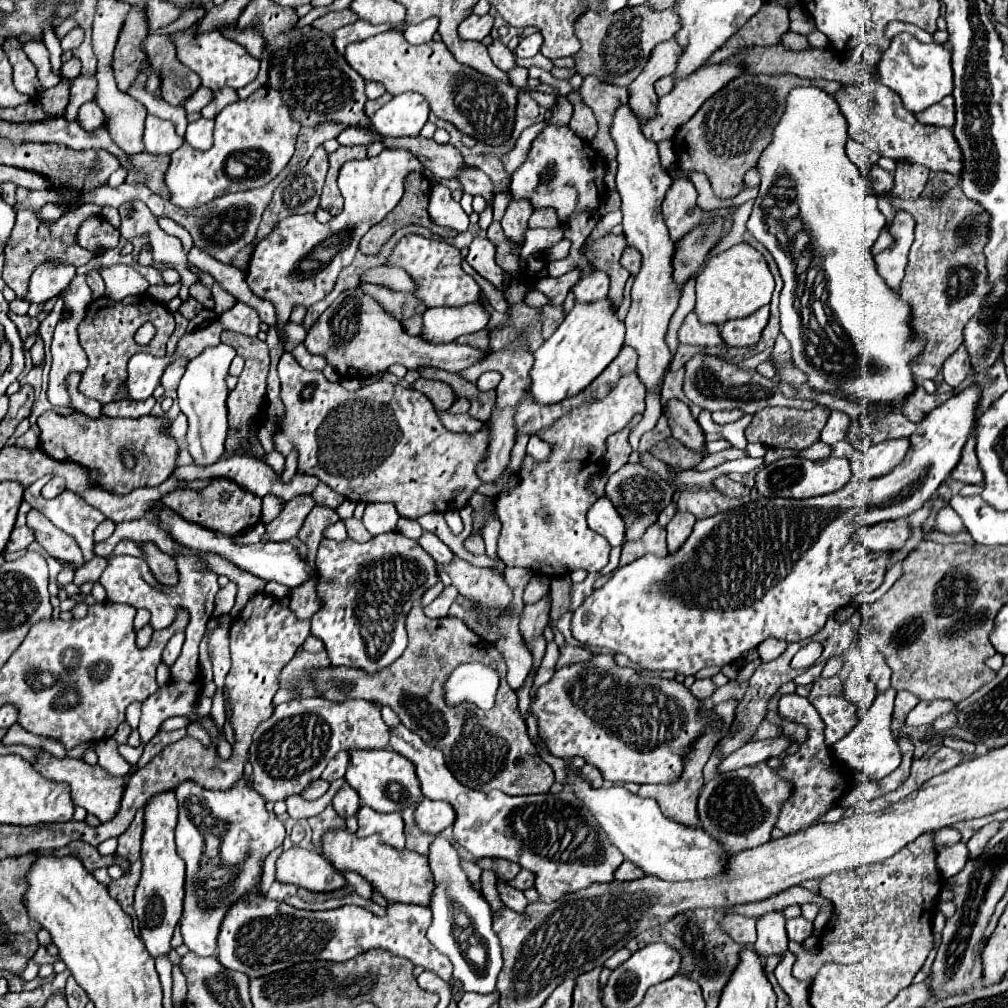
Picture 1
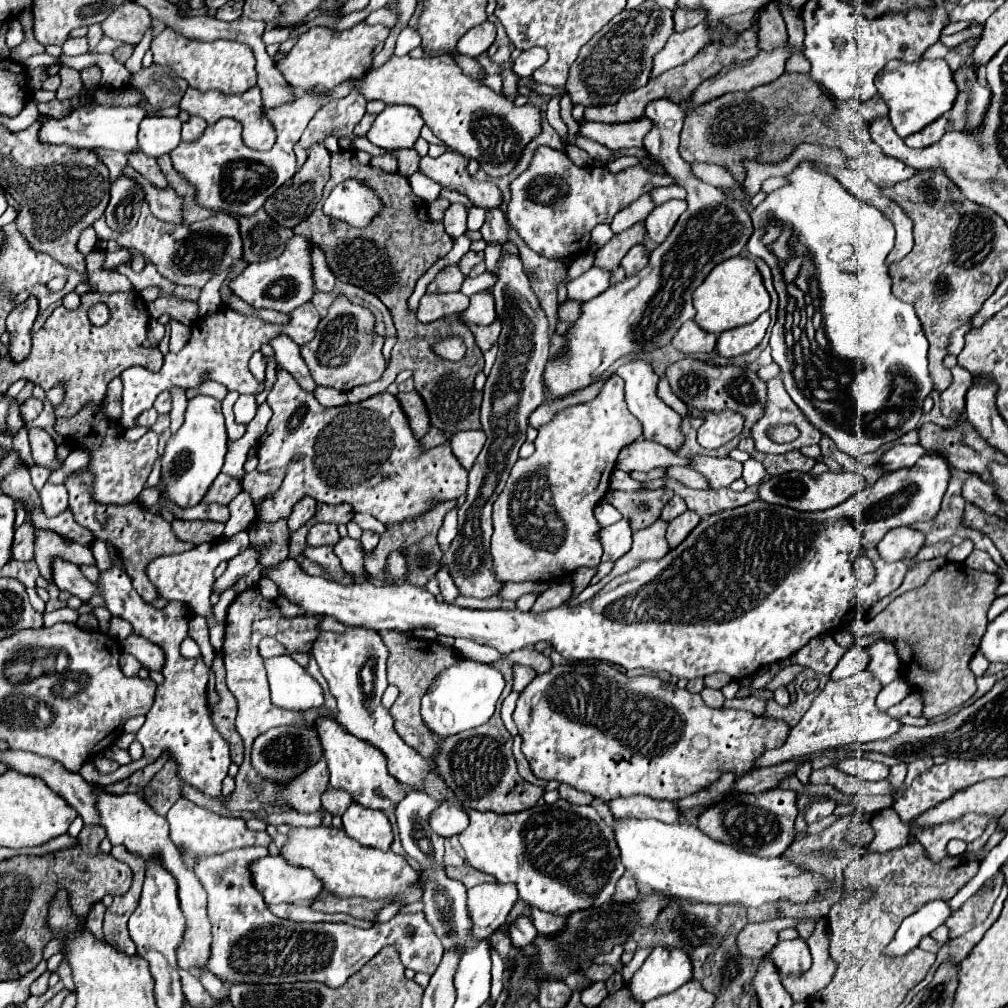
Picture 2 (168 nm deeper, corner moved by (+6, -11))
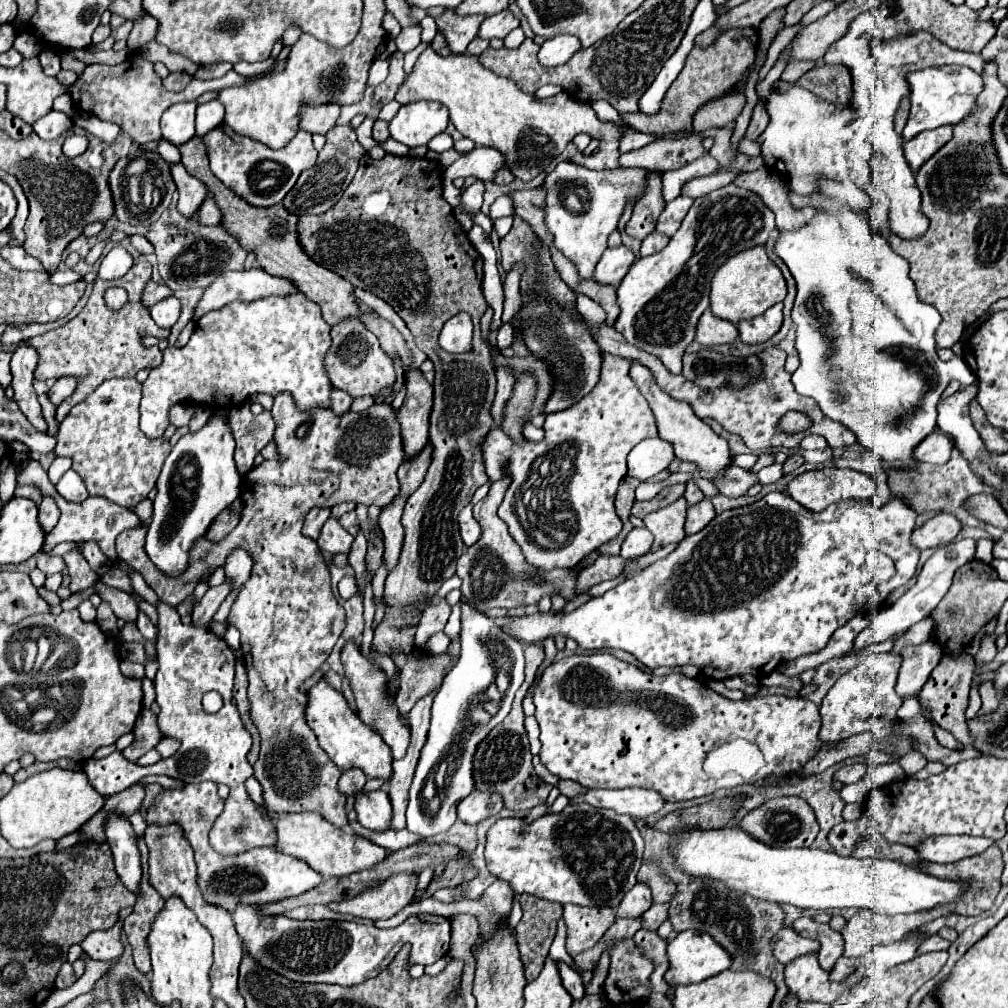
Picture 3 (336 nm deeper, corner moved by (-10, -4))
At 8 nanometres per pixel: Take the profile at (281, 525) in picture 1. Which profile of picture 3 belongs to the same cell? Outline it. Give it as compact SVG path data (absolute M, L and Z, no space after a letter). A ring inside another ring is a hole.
M226 582L220 584L220 586L216 586L216 588L210 588L210 590L204 594L204 598L200 600L200 604L194 606L194 610L192 610L192 624L206 628L208 622L212 620L214 612L218 610L218 606L220 606L220 604L224 602L224 598L228 596L228 592L230 592L230 584L226 584Z

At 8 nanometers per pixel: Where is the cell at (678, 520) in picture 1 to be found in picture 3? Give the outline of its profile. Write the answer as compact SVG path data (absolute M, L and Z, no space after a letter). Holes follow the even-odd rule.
M702 500L694 506L688 508L688 518L686 518L686 534L694 534L700 532L704 526L708 526L708 522L714 518L714 506L710 500Z

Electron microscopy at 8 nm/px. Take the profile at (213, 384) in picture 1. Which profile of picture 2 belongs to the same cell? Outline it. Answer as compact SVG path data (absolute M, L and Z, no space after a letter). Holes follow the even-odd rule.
M196 395L188 399L188 407L184 413L184 423L176 435L172 435L162 453L162 473L166 479L168 497L180 507L194 507L202 501L204 493L218 477L224 455L226 455L226 427L220 403L208 395Z

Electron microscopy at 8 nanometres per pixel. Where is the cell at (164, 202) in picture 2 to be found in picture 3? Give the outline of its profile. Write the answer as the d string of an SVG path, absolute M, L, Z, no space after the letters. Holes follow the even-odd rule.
M206 198L204 204L200 206L198 214L196 214L196 220L204 226L218 226L222 222L222 214L220 214L220 208L216 206L216 202L212 198Z

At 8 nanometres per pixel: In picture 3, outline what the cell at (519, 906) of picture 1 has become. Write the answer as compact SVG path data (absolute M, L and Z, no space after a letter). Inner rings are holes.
M558 962L560 966L560 976L562 976L562 982L564 982L564 988L568 990L568 994L574 998L574 1000L580 1000L584 998L584 984L582 984L582 976L570 968L568 964L564 962Z

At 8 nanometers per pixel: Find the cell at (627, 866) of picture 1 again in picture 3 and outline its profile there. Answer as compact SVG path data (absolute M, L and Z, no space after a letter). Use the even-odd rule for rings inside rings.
M636 884L620 902L618 918L640 918L652 906L652 894L646 884Z

